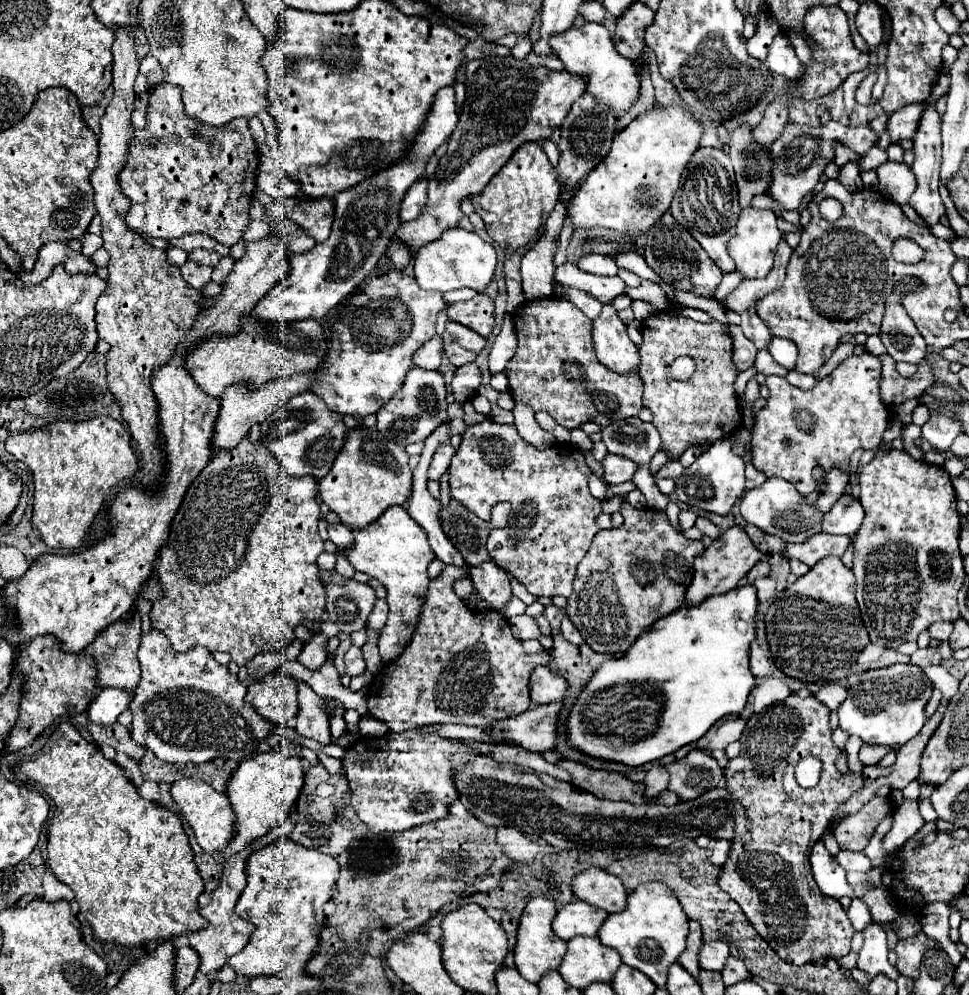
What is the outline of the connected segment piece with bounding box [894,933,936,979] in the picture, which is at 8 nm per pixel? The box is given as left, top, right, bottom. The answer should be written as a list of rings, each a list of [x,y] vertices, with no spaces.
[[[924,933],[916,935],[916,937],[910,937],[910,939],[902,939],[898,941],[896,945],[896,955],[898,955],[898,961],[896,961],[896,967],[902,975],[908,975],[912,979],[918,979],[918,967],[920,967],[920,959],[924,955],[924,951],[928,947],[936,947],[936,943],[932,939],[928,939]]]

